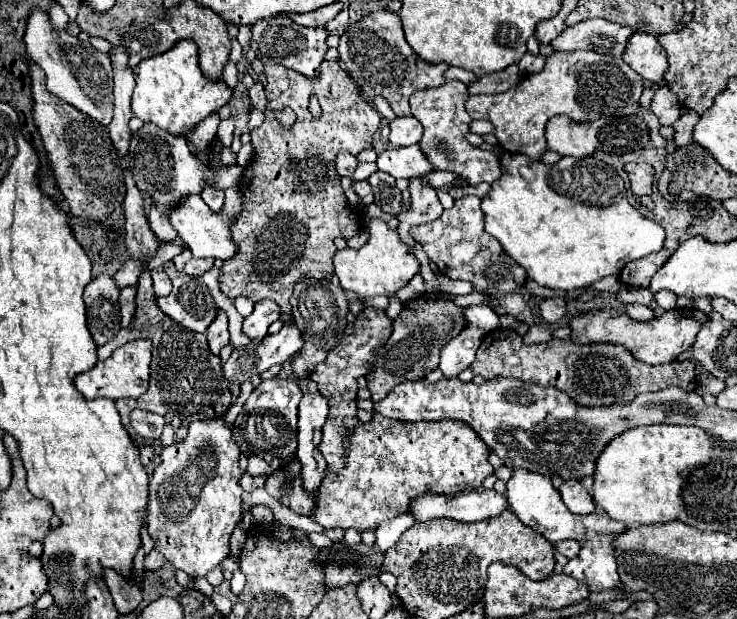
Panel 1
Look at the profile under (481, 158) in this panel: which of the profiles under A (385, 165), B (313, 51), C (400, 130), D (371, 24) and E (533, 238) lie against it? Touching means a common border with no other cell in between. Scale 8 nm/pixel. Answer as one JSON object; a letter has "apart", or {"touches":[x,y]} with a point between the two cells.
{"A":{"touches":[425,157]},"B":"apart","C":{"touches":[421,125]},"D":{"touches":[422,89]},"E":{"touches":[501,169]}}

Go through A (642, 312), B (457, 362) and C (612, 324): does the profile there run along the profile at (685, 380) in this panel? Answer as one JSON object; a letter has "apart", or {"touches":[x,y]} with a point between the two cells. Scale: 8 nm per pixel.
{"A":"apart","B":{"touches":[477,350]},"C":{"touches":[625,347]}}

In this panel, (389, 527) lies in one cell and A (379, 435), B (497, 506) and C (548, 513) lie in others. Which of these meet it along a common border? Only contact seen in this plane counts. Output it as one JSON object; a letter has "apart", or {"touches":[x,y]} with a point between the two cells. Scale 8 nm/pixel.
{"A":{"touches":[389,519]},"B":{"touches":[412,516]},"C":"apart"}

